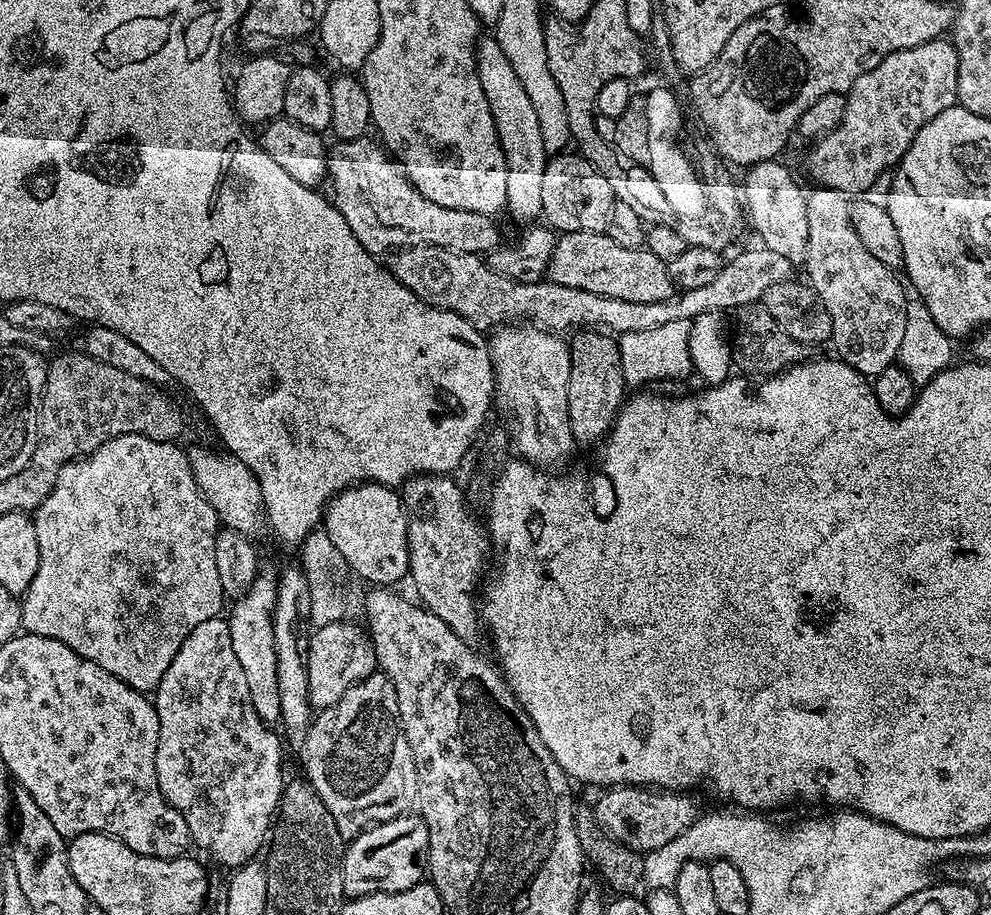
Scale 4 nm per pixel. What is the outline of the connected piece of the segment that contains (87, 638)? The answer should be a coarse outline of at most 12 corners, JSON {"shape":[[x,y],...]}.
{"shape":[[170,440],[71,460],[24,632],[151,693],[226,603]]}

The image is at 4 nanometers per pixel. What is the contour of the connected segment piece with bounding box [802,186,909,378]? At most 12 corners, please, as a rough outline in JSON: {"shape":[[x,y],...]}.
{"shape":[[807,193],[807,283],[831,347],[869,378],[897,363],[909,297],[852,225]]}

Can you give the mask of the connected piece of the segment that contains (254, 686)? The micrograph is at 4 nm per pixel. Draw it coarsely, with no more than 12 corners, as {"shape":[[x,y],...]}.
{"shape":[[261,571],[226,619],[250,702],[280,724],[272,612],[274,571]]}

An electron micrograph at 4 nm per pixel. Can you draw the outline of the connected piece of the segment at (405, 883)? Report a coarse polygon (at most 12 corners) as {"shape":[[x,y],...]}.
{"shape":[[418,814],[347,841],[345,897],[405,892],[425,879]]}

